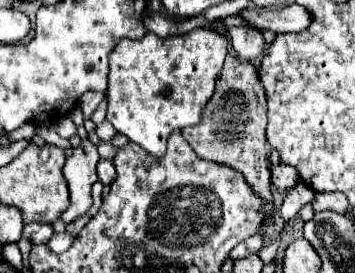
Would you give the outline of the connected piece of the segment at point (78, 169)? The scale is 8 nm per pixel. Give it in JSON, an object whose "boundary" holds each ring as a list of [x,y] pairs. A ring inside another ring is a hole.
{"boundary":[[[83,139],[81,147],[73,149],[73,153],[67,157],[63,175],[69,183],[71,205],[61,217],[65,223],[75,221],[91,207],[93,203],[91,185],[97,181],[97,171],[95,171],[97,163],[99,163],[99,153],[97,153],[97,147],[89,139]]]}

